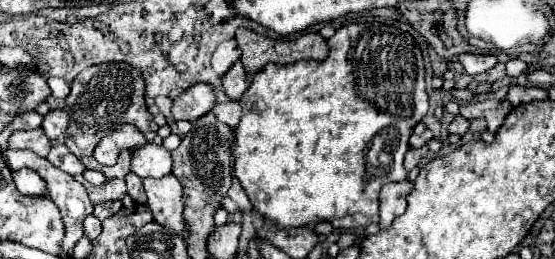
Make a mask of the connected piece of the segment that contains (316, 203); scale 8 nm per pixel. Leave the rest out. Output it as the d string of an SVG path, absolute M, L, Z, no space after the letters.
M352 23L352 25L342 25L336 29L334 37L328 39L328 57L324 61L296 61L292 65L276 65L270 63L266 65L260 73L254 75L248 91L242 95L238 101L242 107L242 119L238 127L234 129L236 143L232 149L234 157L234 177L240 181L242 189L246 191L252 207L264 215L268 221L278 225L280 229L288 227L304 227L320 221L330 221L334 229L364 229L368 223L378 221L378 195L380 187L390 181L406 181L408 171L404 169L404 153L410 149L410 135L412 129L418 121L424 119L428 113L428 93L426 93L426 83L424 83L424 57L420 47L416 45L414 37L410 33L404 33L396 27L382 25L382 23Z

